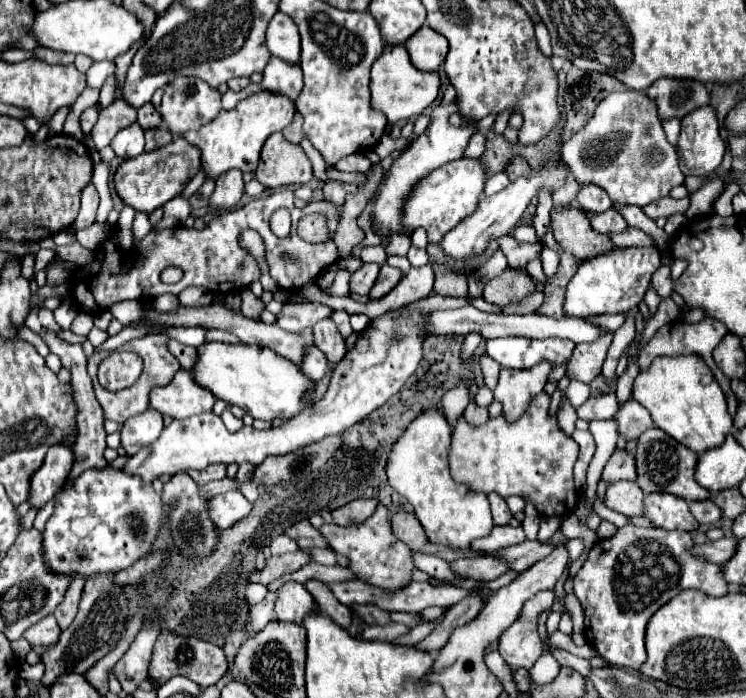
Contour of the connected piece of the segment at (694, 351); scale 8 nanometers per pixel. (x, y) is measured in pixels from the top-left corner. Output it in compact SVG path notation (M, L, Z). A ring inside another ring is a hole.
M705 317L703 321L699 323L669 323L669 325L663 325L655 335L653 339L645 345L643 349L643 357L641 357L641 369L647 369L651 365L651 361L659 355L667 355L667 357L677 357L677 355L699 355L707 367L713 371L717 383L723 387L723 373L717 369L715 361L713 361L713 349L723 341L723 337L727 335L729 331L719 323L719 321L713 321L709 317Z

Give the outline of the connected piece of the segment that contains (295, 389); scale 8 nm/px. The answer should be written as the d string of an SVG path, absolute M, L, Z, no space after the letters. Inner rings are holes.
M203 343L197 347L197 363L191 369L197 385L209 389L217 399L227 401L229 405L239 405L253 419L273 421L273 419L291 419L303 407L301 393L309 391L309 377L299 373L297 365L285 361L285 357L273 353L271 349L257 345L229 345L229 343Z

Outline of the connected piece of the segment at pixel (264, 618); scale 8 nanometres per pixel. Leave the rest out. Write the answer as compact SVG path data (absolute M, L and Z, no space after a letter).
M269 591L267 597L265 597L261 603L253 605L253 609L251 609L251 619L247 621L249 633L261 631L267 623L275 621L275 617L271 617L271 615L273 615L273 609L275 609L275 601L277 601L277 591Z

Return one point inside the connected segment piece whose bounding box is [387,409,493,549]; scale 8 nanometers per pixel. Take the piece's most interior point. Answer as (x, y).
(418, 468)

